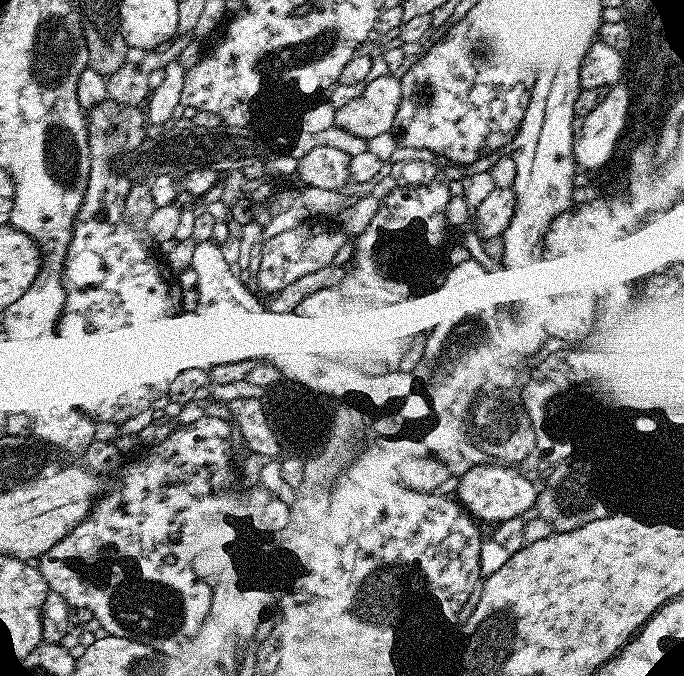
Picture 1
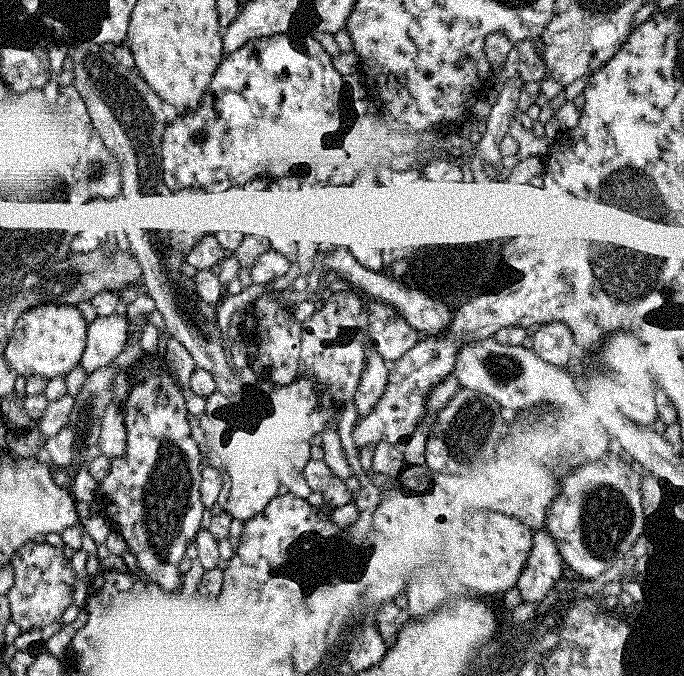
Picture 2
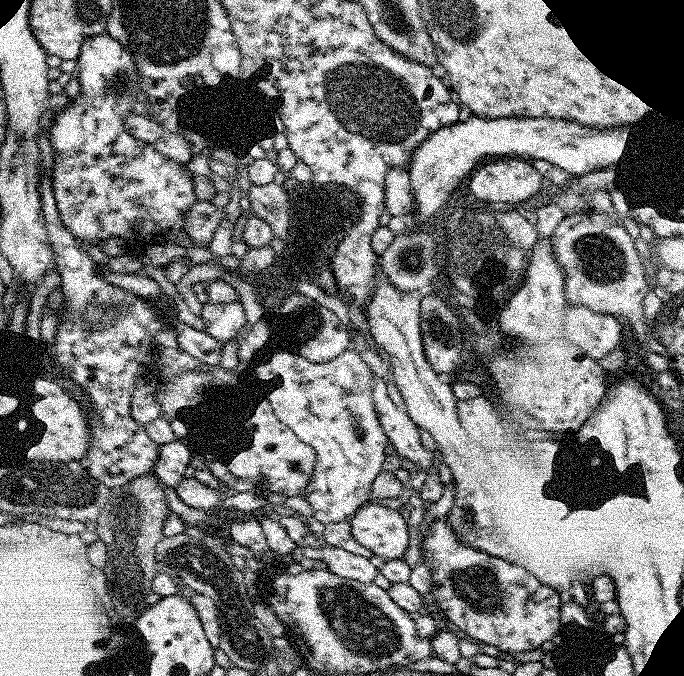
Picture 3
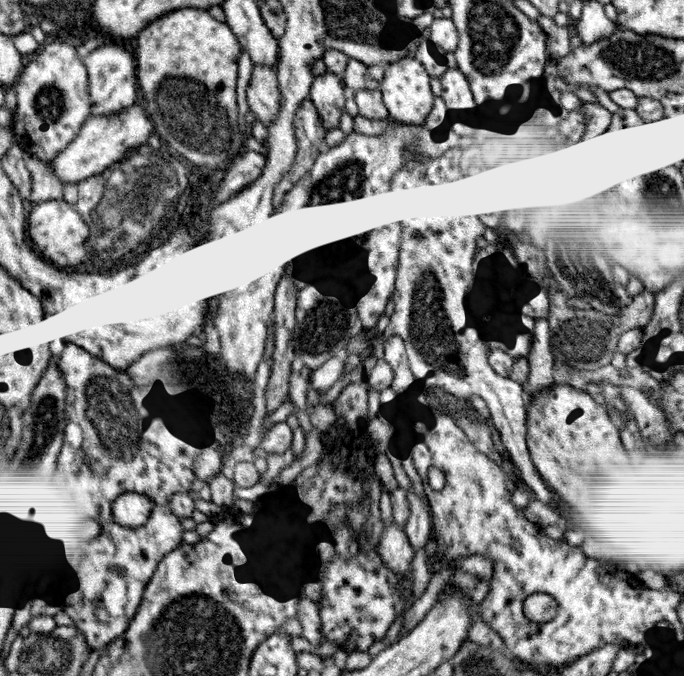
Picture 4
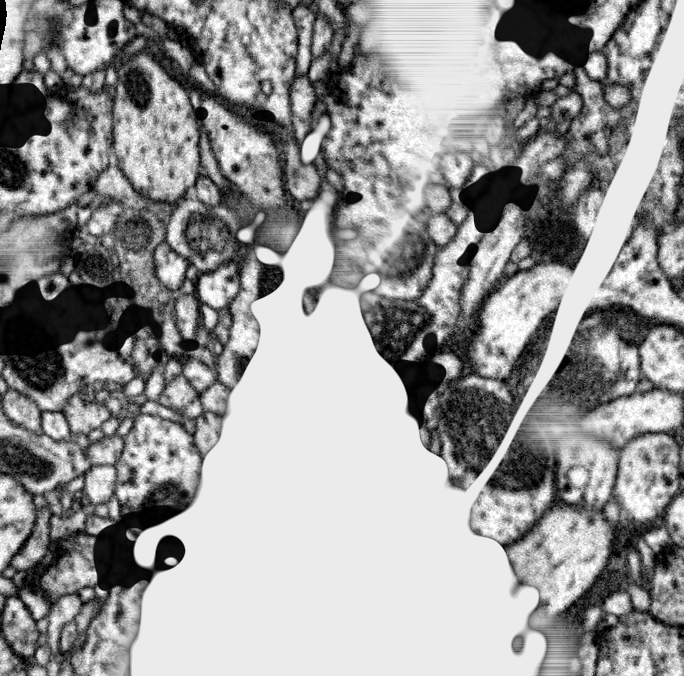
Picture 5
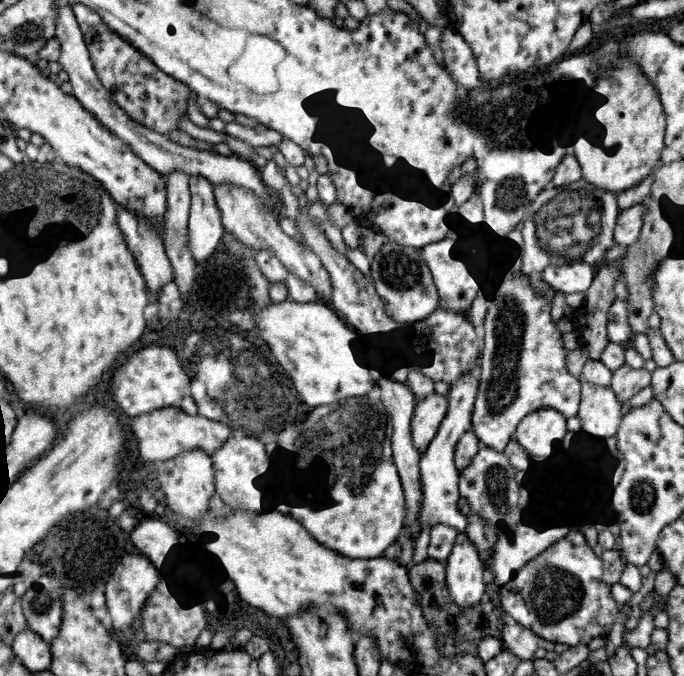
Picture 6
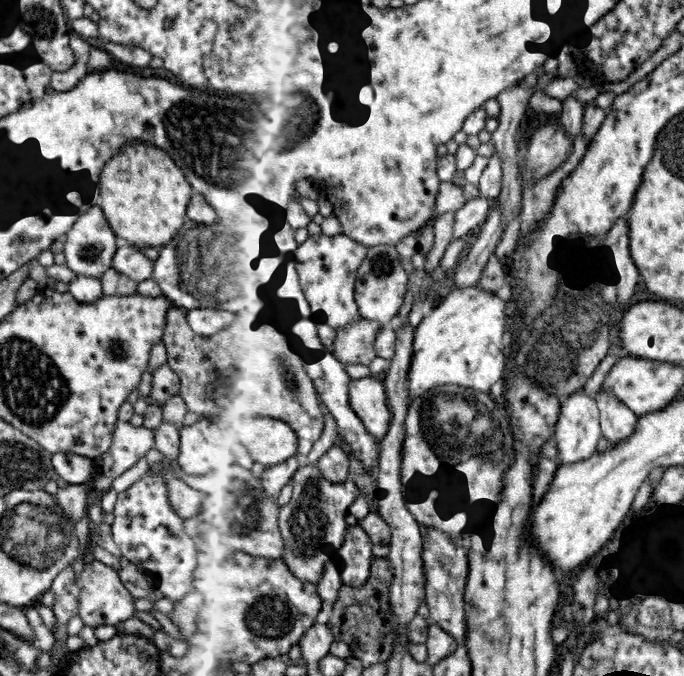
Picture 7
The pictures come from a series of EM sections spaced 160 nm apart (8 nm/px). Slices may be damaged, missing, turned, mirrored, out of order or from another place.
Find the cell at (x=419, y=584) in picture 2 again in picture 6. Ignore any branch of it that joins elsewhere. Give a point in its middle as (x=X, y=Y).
(x=440, y=479)

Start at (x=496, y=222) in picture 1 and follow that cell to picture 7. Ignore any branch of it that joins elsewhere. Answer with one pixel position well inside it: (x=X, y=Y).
(x=366, y=395)

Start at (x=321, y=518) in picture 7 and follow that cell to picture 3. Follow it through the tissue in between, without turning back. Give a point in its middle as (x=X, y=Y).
(x=403, y=435)

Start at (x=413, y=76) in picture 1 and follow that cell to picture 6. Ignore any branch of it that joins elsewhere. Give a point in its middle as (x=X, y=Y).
(x=561, y=597)

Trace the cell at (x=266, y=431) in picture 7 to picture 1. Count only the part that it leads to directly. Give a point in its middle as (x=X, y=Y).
(x=371, y=113)

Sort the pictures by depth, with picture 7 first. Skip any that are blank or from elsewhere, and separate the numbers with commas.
7, 6, 5, 4, 3, 2, 1

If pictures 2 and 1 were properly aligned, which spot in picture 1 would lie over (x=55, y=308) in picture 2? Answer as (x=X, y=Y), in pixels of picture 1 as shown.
(x=130, y=41)

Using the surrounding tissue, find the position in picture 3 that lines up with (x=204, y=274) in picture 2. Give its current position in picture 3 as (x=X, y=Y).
(x=187, y=481)

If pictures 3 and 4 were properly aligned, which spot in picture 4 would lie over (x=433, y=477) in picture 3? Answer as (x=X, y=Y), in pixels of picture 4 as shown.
(x=332, y=82)

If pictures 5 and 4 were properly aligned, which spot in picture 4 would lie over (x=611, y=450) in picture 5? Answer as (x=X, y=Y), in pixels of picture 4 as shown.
(x=87, y=129)

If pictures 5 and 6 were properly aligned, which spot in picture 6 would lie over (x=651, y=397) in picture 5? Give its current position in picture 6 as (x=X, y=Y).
(x=186, y=424)

